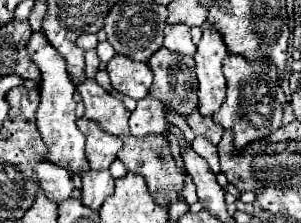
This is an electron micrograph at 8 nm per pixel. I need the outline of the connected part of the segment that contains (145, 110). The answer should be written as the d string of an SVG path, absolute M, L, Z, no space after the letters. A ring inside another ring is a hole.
M150 95L138 101L138 107L130 115L130 133L134 137L146 137L146 135L158 135L164 133L169 126L170 132L175 135L179 145L184 146L185 138L181 130L166 121L164 117L164 105ZM180 133L180 135L178 135Z

